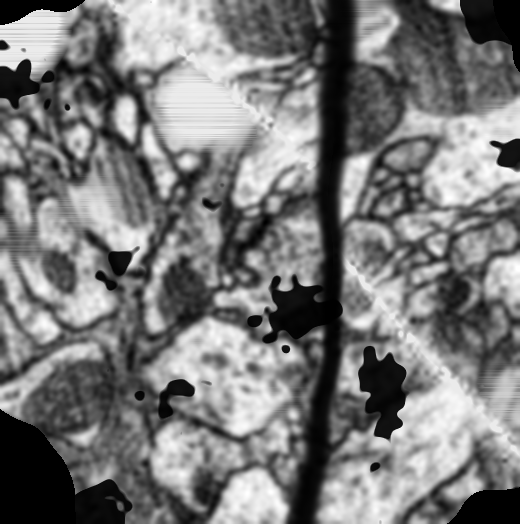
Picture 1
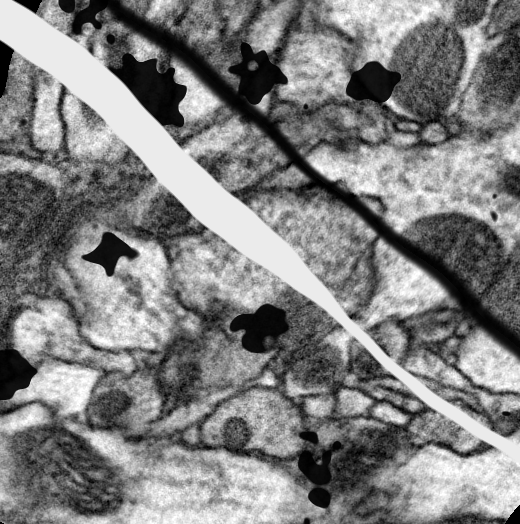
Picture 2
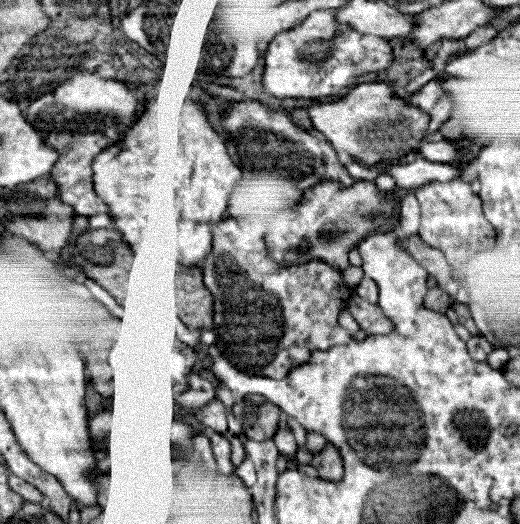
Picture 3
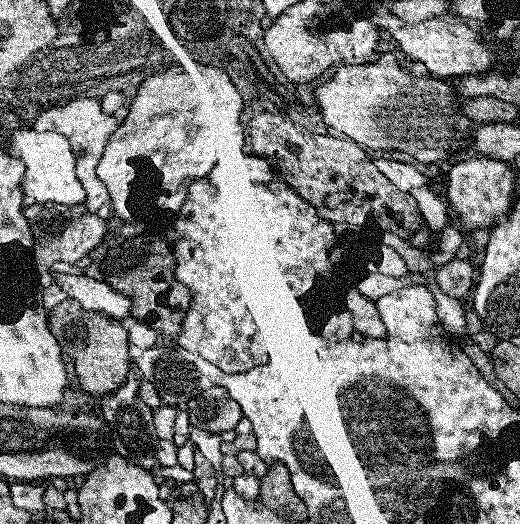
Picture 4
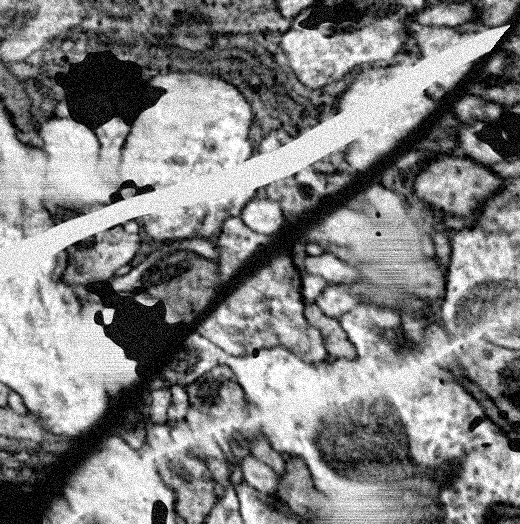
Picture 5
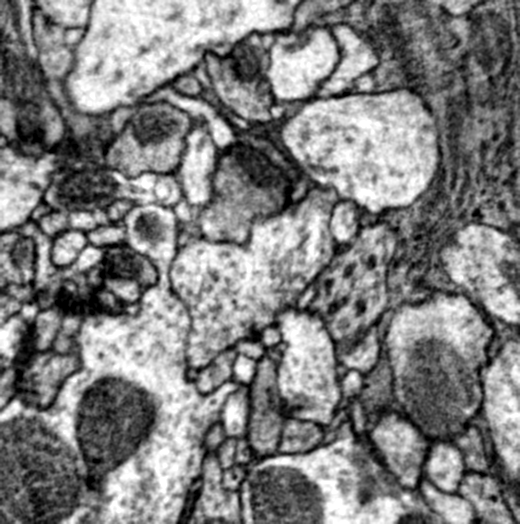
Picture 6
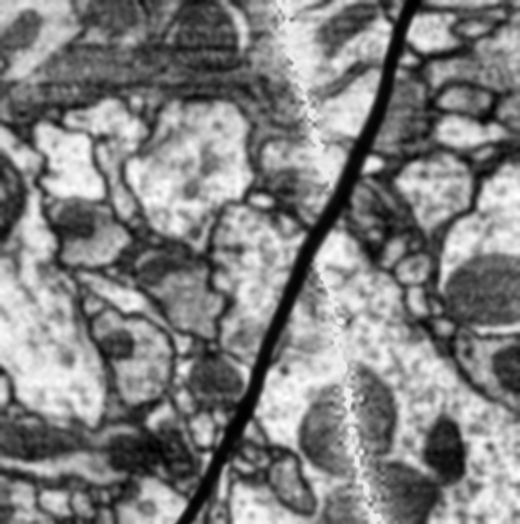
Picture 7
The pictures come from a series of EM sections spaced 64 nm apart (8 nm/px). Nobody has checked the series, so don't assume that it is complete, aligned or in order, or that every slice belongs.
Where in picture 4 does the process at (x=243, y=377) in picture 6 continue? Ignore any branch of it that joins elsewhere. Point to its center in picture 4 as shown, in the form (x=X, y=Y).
(x=375, y=285)

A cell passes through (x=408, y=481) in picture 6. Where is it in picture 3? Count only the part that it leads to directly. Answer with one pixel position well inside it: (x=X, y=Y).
(x=450, y=216)

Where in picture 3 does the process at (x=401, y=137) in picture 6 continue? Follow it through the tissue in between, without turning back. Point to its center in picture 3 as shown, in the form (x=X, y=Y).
(x=179, y=179)

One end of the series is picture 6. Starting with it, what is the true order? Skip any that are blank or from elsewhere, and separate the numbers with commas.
6, 5, 4, 7, 2, 1, 3

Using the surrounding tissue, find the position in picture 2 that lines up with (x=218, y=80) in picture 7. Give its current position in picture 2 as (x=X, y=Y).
(x=56, y=216)

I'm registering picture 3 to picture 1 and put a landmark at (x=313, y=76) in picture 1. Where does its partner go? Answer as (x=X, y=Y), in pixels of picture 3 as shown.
(x=457, y=334)

